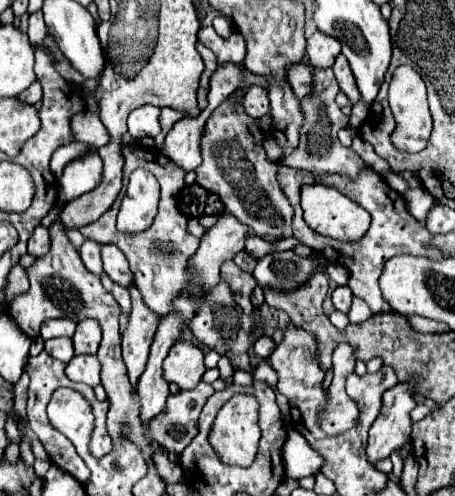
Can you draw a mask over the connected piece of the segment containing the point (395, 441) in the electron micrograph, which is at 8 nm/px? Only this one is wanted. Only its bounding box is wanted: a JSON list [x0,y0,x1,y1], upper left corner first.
[366,383,416,465]

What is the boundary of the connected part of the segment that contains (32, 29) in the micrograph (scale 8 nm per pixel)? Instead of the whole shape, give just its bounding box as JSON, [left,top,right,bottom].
[28,11,49,45]

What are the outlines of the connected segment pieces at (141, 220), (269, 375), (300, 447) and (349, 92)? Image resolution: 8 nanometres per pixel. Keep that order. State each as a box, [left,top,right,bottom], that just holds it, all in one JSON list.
[[118,169,160,233],[252,361,276,391],[282,429,322,479],[334,53,360,103]]

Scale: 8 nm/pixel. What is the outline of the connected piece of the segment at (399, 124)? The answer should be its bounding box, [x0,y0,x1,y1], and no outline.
[388,65,432,153]

